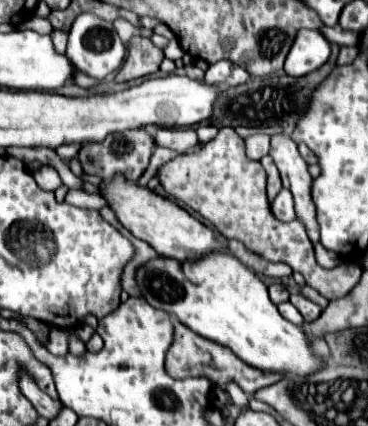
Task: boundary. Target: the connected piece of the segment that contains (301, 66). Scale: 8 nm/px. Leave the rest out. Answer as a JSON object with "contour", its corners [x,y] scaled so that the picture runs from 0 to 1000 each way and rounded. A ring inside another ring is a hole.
{"contour":[[[810,73],[777,134],[772,167],[793,181],[826,181],[875,157],[897,134],[897,101],[870,73]]]}

